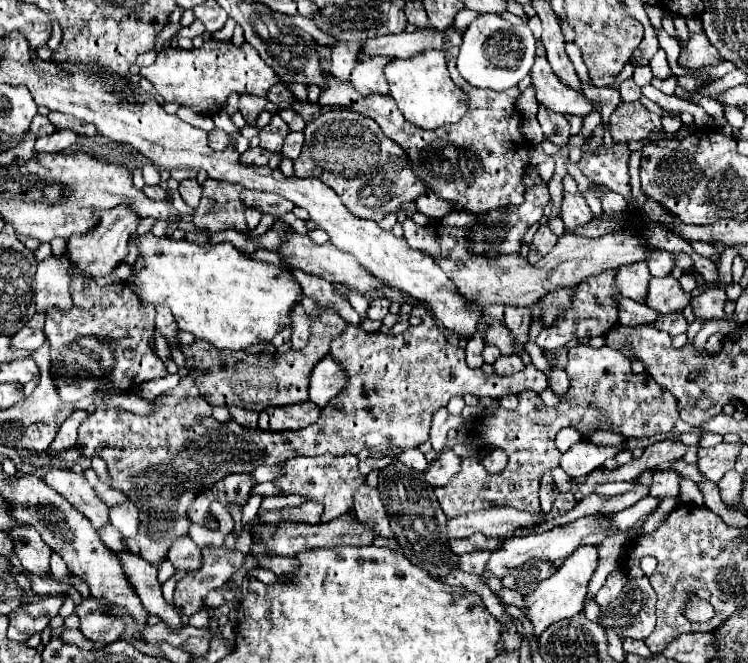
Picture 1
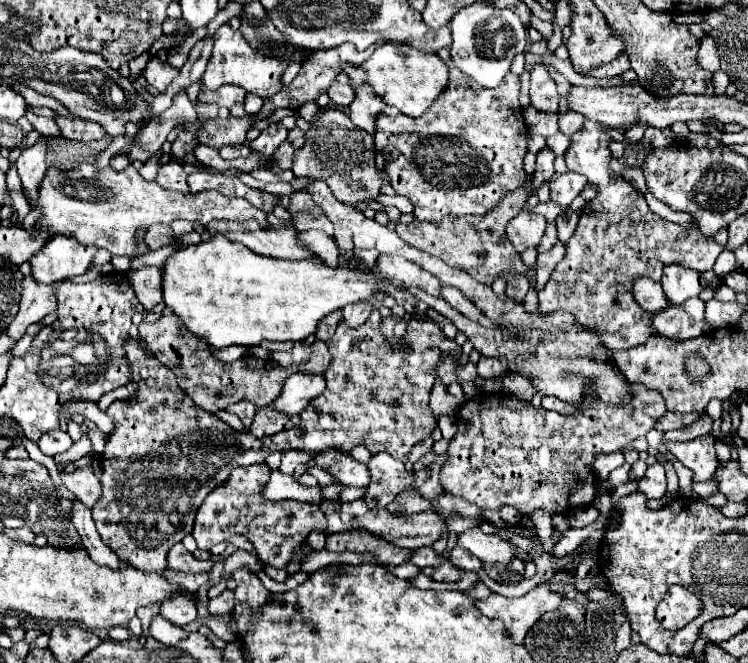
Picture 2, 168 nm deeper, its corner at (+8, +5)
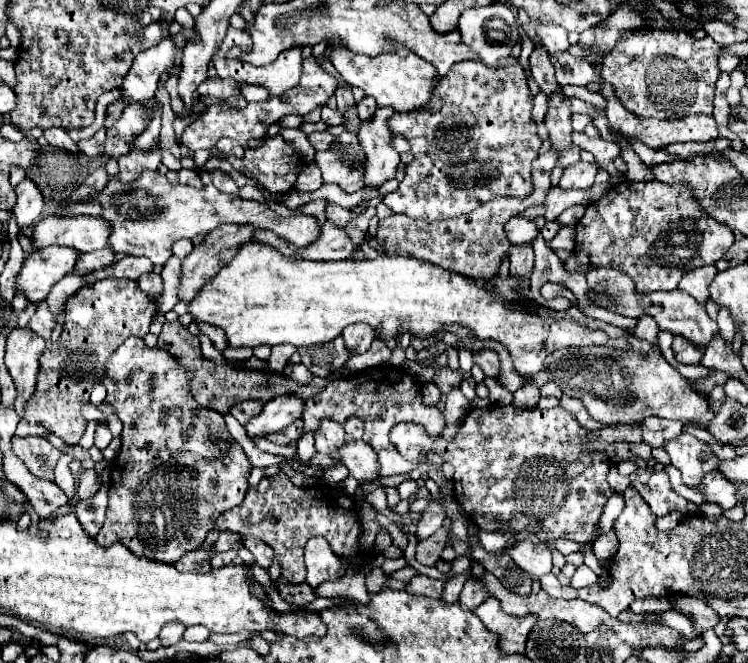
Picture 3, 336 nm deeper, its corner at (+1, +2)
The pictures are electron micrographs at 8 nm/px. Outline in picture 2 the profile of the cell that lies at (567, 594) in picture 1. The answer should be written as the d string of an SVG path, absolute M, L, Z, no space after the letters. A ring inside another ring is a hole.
M557 570L549 582L535 586L533 590L529 590L527 594L523 594L523 596L519 596L519 598L505 598L505 596L501 596L501 594L491 594L487 600L475 602L475 606L477 606L485 616L489 616L489 618L499 618L499 620L505 624L507 632L513 636L513 642L523 644L525 634L527 634L529 628L537 622L537 618L541 618L541 616L543 616L545 612L549 612L549 610L557 610L557 606L561 606L561 602L563 602L563 596L549 588L551 584L575 584L575 574L571 574L569 570Z

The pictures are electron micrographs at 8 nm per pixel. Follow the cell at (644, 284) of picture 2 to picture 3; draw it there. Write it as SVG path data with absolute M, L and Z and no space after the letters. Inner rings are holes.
M674 289L674 291L654 291L654 293L638 293L632 291L628 293L630 301L626 301L626 313L622 315L630 315L630 317L642 317L642 315L650 315L660 329L672 331L674 335L682 335L684 339L688 339L690 343L694 343L700 349L706 349L708 343L720 333L718 323L712 321L706 313L706 307L702 303L696 303L688 293Z

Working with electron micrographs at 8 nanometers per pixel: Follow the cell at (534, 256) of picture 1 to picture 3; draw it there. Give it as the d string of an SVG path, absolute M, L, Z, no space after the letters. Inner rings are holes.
M512 217L504 225L504 231L506 231L508 241L514 243L514 245L530 243L530 241L534 241L534 237L538 233L538 229L534 227L534 223L530 219L524 219L524 217Z

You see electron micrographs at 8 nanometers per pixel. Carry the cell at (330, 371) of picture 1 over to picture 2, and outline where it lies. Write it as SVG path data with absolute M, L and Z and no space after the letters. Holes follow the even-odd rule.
M291 374L283 386L281 396L273 402L273 408L285 414L301 414L305 406L309 406L309 402L317 398L317 394L321 394L323 390L323 374Z

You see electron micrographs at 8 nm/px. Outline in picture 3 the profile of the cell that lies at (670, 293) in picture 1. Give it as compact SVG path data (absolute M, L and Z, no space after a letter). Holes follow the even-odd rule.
M704 265L704 267L700 267L700 269L688 271L688 273L682 277L678 289L690 293L698 303L706 303L708 285L710 285L712 279L716 277L716 273L718 273L716 265Z

